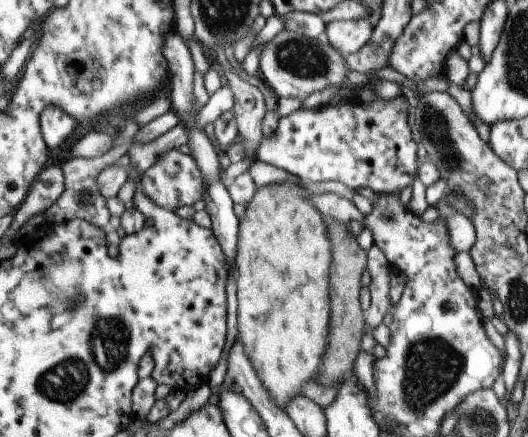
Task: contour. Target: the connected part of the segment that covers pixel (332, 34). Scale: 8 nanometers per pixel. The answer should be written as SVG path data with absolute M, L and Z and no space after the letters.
M368 18L362 21L331 21L325 24L328 41L345 57L358 53L372 37L374 28Z

